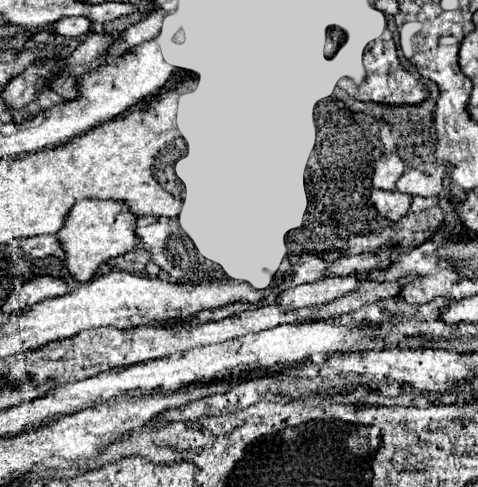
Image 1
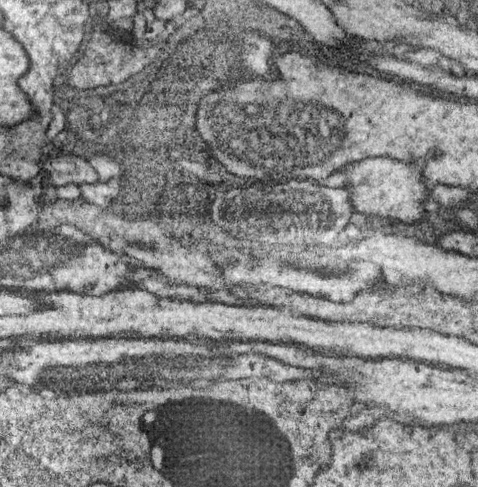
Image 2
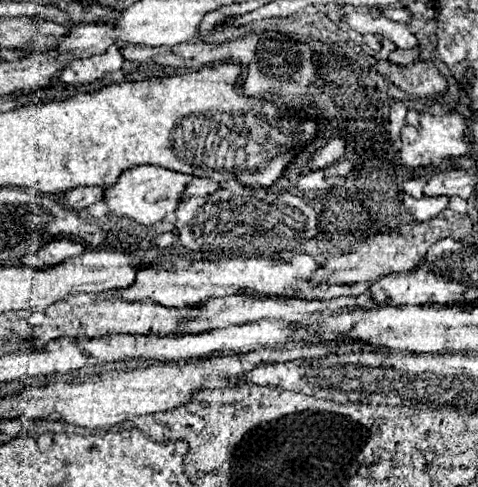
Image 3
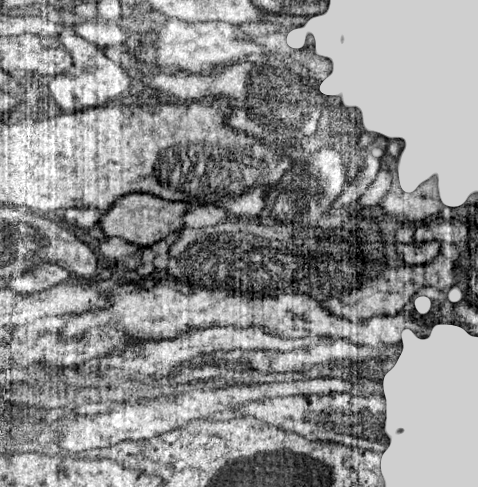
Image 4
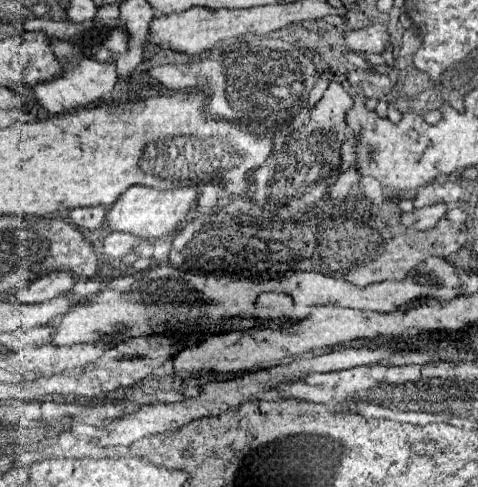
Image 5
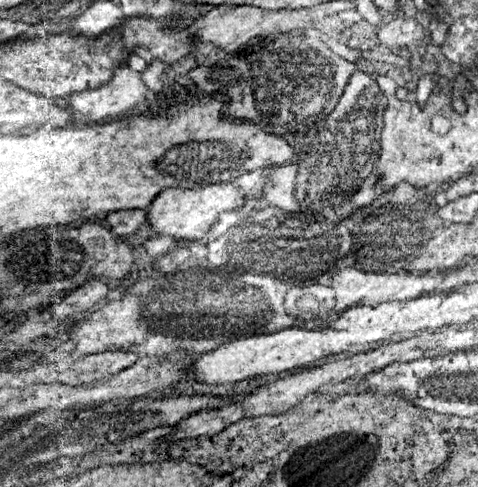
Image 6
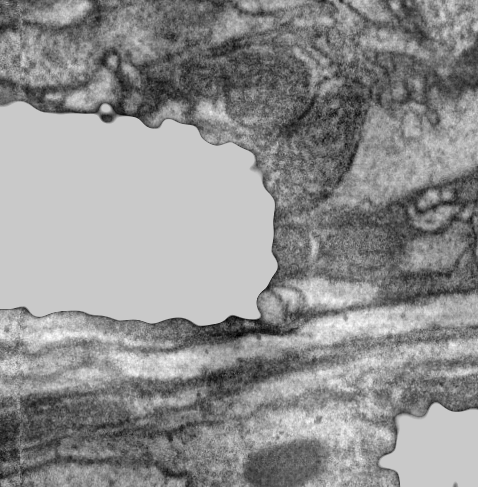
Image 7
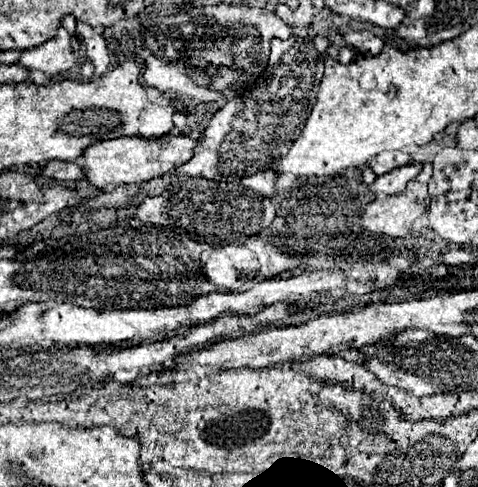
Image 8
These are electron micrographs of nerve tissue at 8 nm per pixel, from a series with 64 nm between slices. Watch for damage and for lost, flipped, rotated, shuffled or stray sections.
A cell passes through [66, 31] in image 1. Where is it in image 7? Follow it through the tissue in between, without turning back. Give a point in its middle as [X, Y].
[68, 10]

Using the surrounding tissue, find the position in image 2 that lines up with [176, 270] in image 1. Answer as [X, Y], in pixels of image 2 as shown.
[327, 235]

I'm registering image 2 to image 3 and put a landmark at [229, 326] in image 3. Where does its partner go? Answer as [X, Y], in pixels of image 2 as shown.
[289, 317]

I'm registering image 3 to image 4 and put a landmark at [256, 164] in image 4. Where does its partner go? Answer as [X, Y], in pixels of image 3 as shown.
[264, 130]

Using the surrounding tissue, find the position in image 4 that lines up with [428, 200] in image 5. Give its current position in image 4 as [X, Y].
[431, 235]

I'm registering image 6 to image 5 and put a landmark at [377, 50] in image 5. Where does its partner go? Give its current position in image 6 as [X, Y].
[402, 43]

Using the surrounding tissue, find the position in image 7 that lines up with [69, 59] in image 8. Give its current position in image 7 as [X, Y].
[113, 99]

